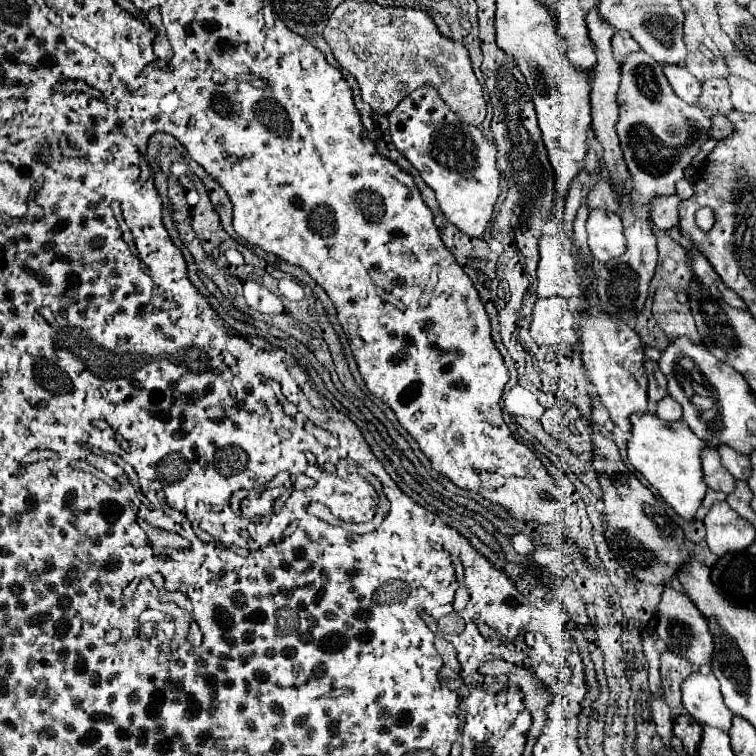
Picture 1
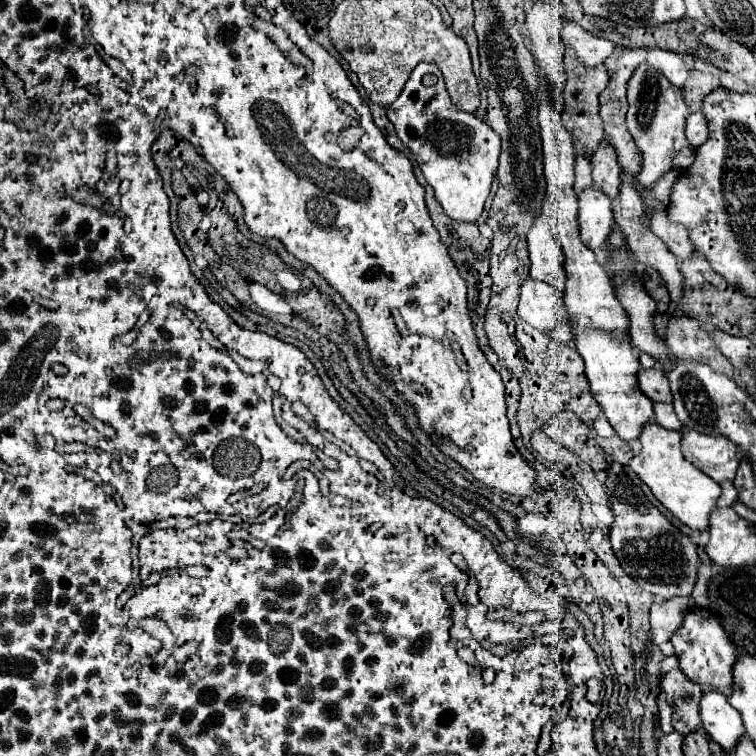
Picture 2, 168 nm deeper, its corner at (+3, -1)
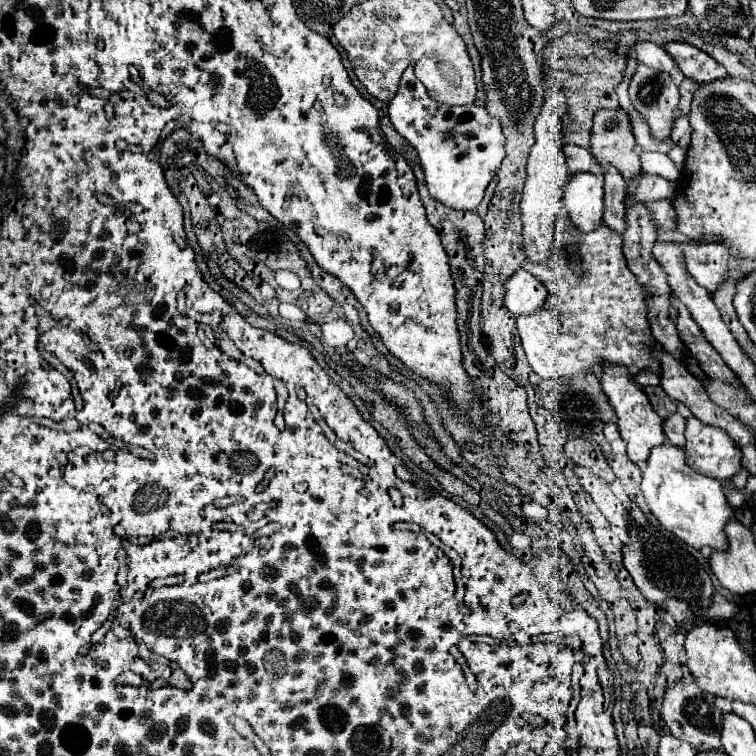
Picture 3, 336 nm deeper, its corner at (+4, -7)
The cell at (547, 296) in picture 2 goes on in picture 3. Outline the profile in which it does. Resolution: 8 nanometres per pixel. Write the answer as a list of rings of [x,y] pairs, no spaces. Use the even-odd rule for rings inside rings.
[[[517,269],[507,281],[505,281],[505,307],[517,315],[517,313],[535,313],[545,305],[547,291],[531,273],[525,269]]]

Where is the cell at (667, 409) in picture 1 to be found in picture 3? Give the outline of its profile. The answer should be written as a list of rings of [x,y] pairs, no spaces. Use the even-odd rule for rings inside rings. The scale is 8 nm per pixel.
[[[675,413],[673,417],[669,417],[669,421],[665,421],[663,429],[665,429],[665,435],[667,435],[667,439],[669,439],[671,445],[675,445],[675,447],[679,447],[679,449],[685,447],[685,437],[683,437],[685,419],[681,419],[681,415]]]

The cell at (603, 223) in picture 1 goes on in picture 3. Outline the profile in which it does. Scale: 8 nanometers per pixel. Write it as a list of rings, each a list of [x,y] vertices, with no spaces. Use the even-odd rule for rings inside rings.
[[[581,171],[573,173],[563,187],[565,209],[573,225],[581,233],[589,233],[601,225],[603,213],[603,177],[601,173]]]

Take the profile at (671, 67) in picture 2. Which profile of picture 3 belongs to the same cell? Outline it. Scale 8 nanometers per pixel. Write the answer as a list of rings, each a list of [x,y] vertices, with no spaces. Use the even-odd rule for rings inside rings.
[[[639,41],[633,45],[633,51],[639,63],[653,69],[661,69],[665,73],[677,73],[677,63],[673,63],[669,53],[661,45],[655,45],[651,41]]]

